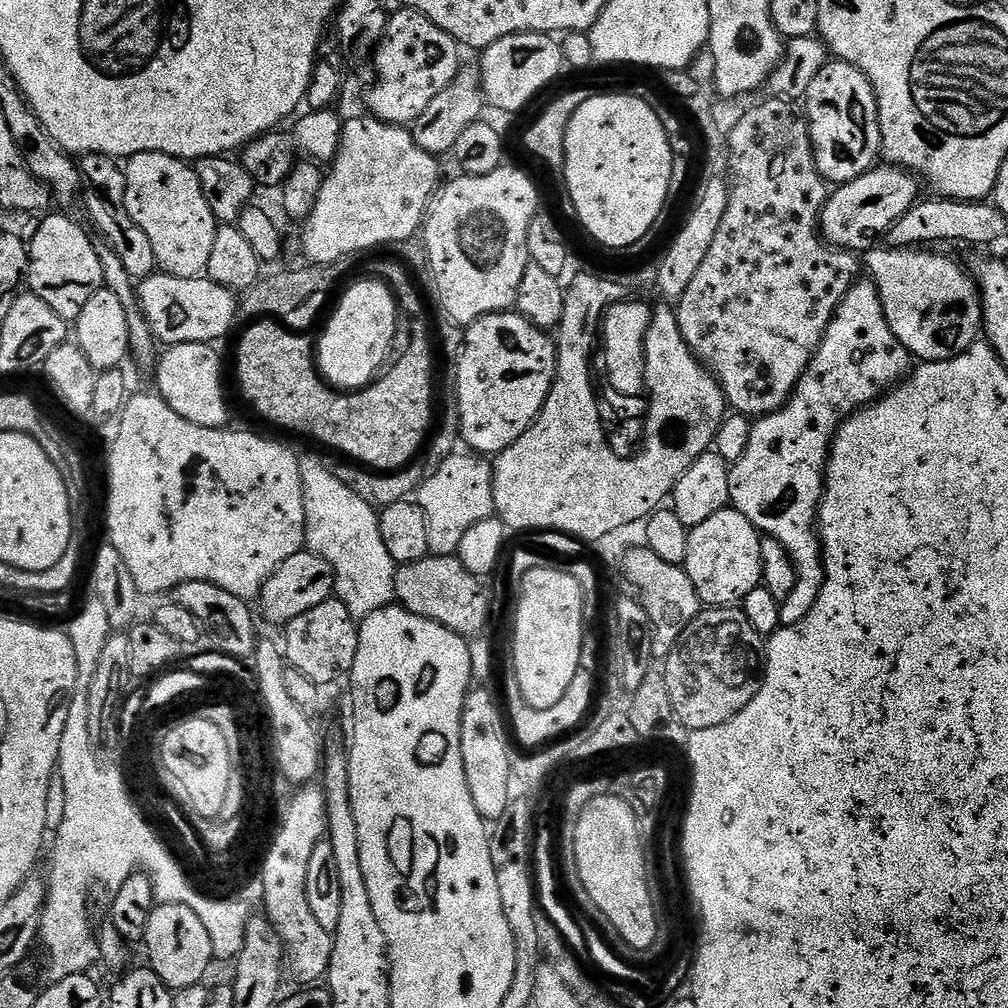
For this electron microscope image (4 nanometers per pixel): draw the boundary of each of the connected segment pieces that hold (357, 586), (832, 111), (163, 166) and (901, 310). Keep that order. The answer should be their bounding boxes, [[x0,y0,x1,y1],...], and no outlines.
[[300,458,396,622],[802,59,881,185],[124,152,218,278],[866,246,984,362]]

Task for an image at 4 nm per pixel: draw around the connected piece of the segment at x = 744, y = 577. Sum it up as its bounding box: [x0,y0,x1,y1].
[682,506,764,606]

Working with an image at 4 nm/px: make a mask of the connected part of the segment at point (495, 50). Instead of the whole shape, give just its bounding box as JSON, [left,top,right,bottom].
[479,32,566,112]

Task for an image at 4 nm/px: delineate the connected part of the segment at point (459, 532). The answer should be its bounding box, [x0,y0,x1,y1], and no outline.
[418,454,496,556]

